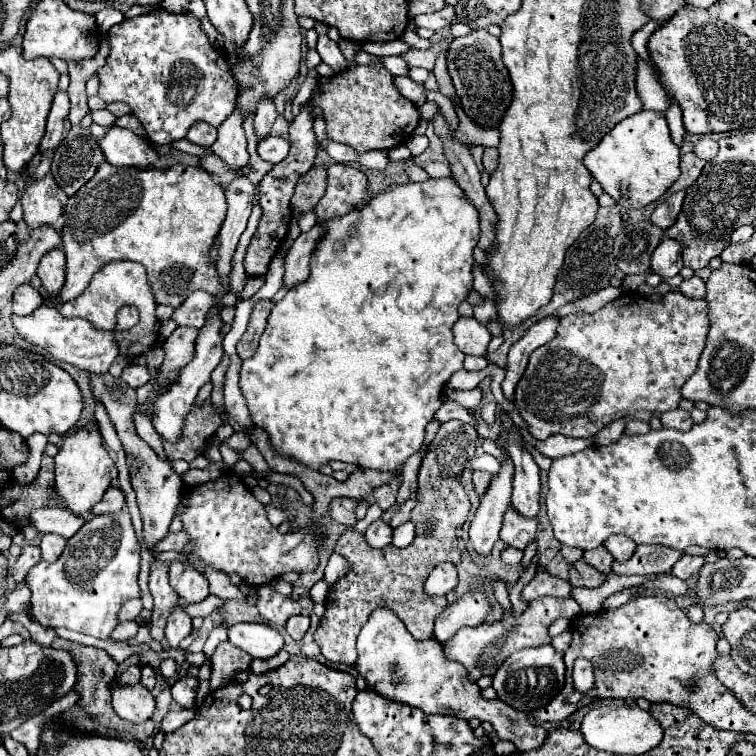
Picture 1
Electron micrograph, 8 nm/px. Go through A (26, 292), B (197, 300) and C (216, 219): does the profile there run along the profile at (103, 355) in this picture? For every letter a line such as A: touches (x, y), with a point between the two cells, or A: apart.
A: touches (27, 314)
B: apart
C: touches (50, 305)

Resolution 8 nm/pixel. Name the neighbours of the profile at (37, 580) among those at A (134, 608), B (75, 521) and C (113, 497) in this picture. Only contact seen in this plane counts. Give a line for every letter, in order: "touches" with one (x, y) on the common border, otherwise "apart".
A: touches (123, 604)
B: touches (78, 531)
C: touches (108, 513)

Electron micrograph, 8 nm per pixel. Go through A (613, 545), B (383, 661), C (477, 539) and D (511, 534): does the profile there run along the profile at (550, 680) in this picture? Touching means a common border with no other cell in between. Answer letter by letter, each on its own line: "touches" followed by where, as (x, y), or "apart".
A: apart
B: touches (514, 707)
C: apart
D: apart

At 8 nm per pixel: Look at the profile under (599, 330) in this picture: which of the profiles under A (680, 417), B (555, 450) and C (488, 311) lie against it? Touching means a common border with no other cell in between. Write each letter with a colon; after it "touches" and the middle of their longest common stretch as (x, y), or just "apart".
A: touches (670, 410)
B: touches (564, 435)
C: apart

